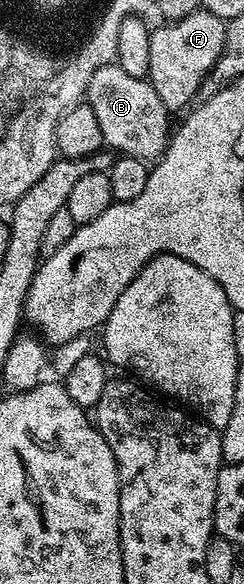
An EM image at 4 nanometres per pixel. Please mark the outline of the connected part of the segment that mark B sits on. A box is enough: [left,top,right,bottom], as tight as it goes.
[85,63,173,163]

